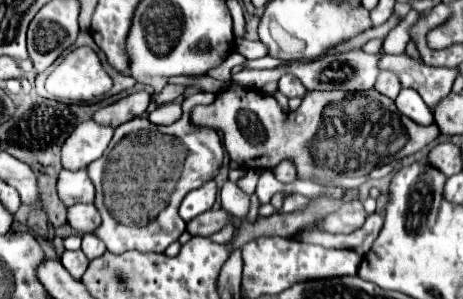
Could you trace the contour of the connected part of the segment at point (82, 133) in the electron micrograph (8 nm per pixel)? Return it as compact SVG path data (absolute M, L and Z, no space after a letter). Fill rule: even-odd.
M94 120L78 124L62 146L62 166L66 170L86 168L90 162L98 160L104 154L108 142L112 140L112 134L114 130L110 126L96 124Z

